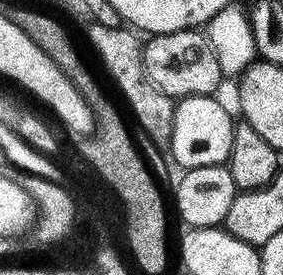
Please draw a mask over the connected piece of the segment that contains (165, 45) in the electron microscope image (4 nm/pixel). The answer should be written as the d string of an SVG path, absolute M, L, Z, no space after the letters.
M202 30L157 35L150 42L143 48L143 60L148 77L161 93L176 101L220 94L219 86L225 83L221 61L217 61L217 53Z

